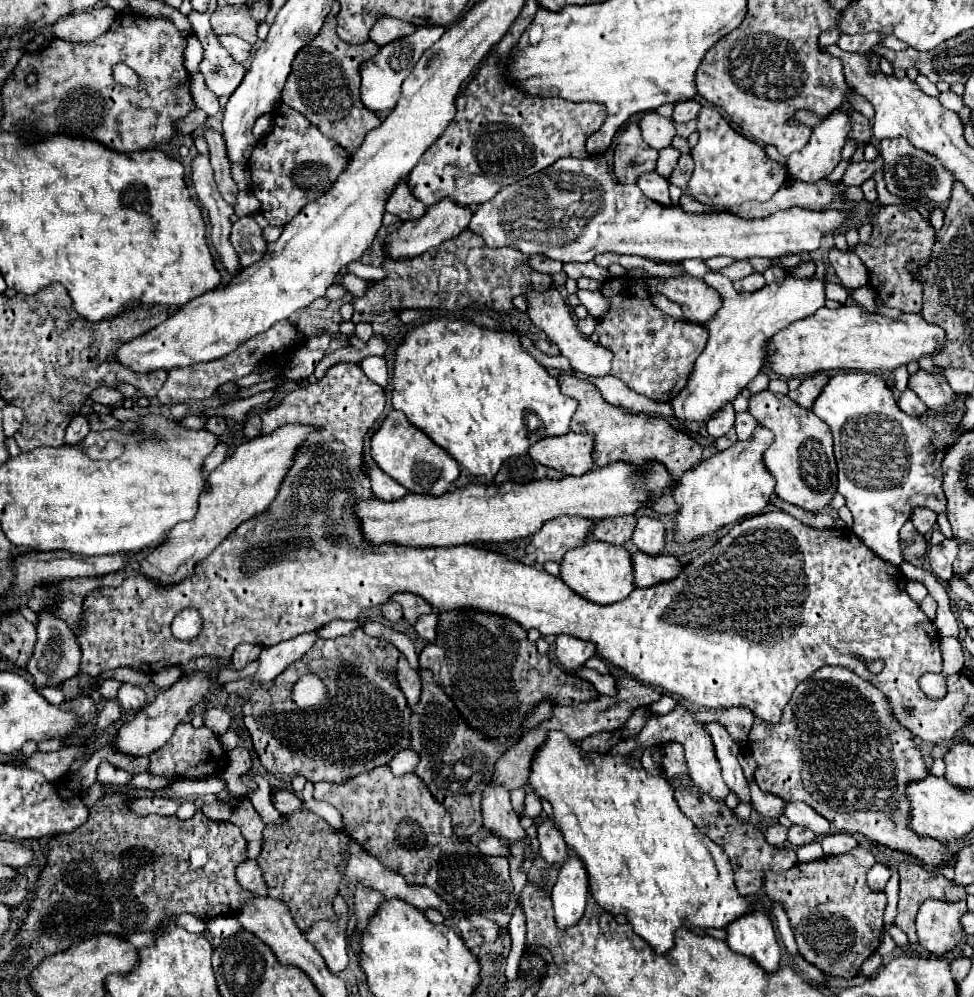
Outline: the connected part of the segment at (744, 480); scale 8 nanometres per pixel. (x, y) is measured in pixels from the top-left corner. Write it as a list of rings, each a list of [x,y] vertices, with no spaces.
[[[757,426],[751,440],[735,442],[731,448],[701,460],[701,464],[681,476],[679,486],[673,490],[673,498],[681,506],[677,512],[675,528],[675,540],[679,544],[687,544],[705,534],[713,534],[727,524],[757,516],[767,508],[775,488],[775,478],[763,464],[763,452],[771,446],[771,442],[773,432]]]

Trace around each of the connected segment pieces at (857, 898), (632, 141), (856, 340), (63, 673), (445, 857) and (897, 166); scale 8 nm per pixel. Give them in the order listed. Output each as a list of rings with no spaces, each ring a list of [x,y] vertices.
[[[857,846],[841,856],[825,856],[817,862],[797,864],[781,874],[765,874],[765,894],[785,908],[801,956],[823,972],[847,980],[855,978],[861,964],[879,946],[887,896],[873,892],[865,882],[865,872],[873,864],[873,854]]]
[[[629,122],[617,138],[613,172],[621,184],[635,184],[643,172],[653,172],[657,150],[649,148],[641,138],[639,122]]]
[[[823,306],[813,316],[797,320],[771,336],[765,346],[765,364],[785,380],[825,370],[893,370],[919,360],[923,354],[931,356],[943,342],[943,328],[925,322],[921,314],[903,314],[899,320],[891,320],[881,314],[869,314],[863,306],[841,306],[837,310]]]
[[[41,614],[37,622],[37,642],[33,648],[33,656],[27,662],[27,672],[33,676],[37,686],[61,686],[65,680],[79,674],[79,658],[81,650],[75,636],[69,632],[71,628],[53,614]]]
[[[381,766],[381,768],[373,768],[369,772],[357,774],[343,784],[317,782],[313,796],[315,796],[315,800],[333,804],[343,814],[343,828],[339,830],[339,834],[357,840],[387,870],[401,874],[407,884],[427,886],[427,888],[435,890],[451,906],[451,910],[461,912],[461,914],[485,916],[485,918],[493,920],[501,930],[507,930],[513,910],[517,906],[507,858],[485,856],[485,854],[481,854],[481,850],[475,844],[461,840],[453,832],[449,814],[445,812],[445,808],[441,808],[441,804],[437,804],[437,800],[433,800],[433,796],[429,796],[429,790],[425,788],[425,784],[421,784],[419,776],[415,776],[415,774],[393,776],[389,766]]]
[[[891,138],[891,140],[881,140],[879,144],[879,154],[883,158],[883,172],[885,172],[885,182],[887,190],[903,200],[931,200],[935,204],[945,204],[951,196],[951,188],[955,184],[955,176],[943,168],[943,164],[935,158],[929,156],[925,150],[915,148],[909,144],[909,140],[903,138]]]

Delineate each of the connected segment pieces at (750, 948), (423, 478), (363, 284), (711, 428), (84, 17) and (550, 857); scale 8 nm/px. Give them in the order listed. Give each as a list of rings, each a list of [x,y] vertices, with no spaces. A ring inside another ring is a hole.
[[[759,902],[727,926],[727,944],[733,952],[751,956],[765,972],[775,972],[781,960],[781,948],[767,908]]]
[[[391,410],[371,438],[371,458],[377,466],[415,494],[445,494],[459,476],[457,462],[419,428],[409,424],[403,412]]]
[[[345,274],[343,276],[343,280],[341,280],[343,284],[345,284],[345,288],[349,290],[349,294],[353,296],[353,298],[359,298],[359,296],[365,296],[365,290],[369,290],[369,286],[375,282],[375,280],[367,280],[367,278],[359,278],[359,276],[355,276],[355,274]]]
[[[725,404],[721,410],[717,410],[717,414],[713,414],[709,420],[707,420],[707,432],[713,436],[713,438],[719,438],[719,436],[725,436],[731,428],[733,428],[733,422],[735,422],[735,412],[733,412],[733,404]]]
[[[109,6],[93,8],[93,12],[77,12],[73,16],[65,16],[65,20],[59,20],[53,26],[53,32],[55,36],[71,42],[89,42],[105,34],[117,16],[119,14]]]
[[[551,818],[537,826],[537,840],[541,844],[541,856],[547,860],[547,864],[563,864],[567,860],[567,844]]]

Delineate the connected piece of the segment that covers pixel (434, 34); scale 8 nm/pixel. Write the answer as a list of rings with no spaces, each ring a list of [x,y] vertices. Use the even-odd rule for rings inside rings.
[[[419,26],[413,34],[381,46],[381,50],[371,60],[363,62],[359,74],[361,74],[361,102],[365,104],[365,108],[373,112],[393,110],[401,94],[401,84],[409,76],[409,70],[417,64],[427,46],[435,44],[441,38],[443,30],[445,30],[443,26]]]

